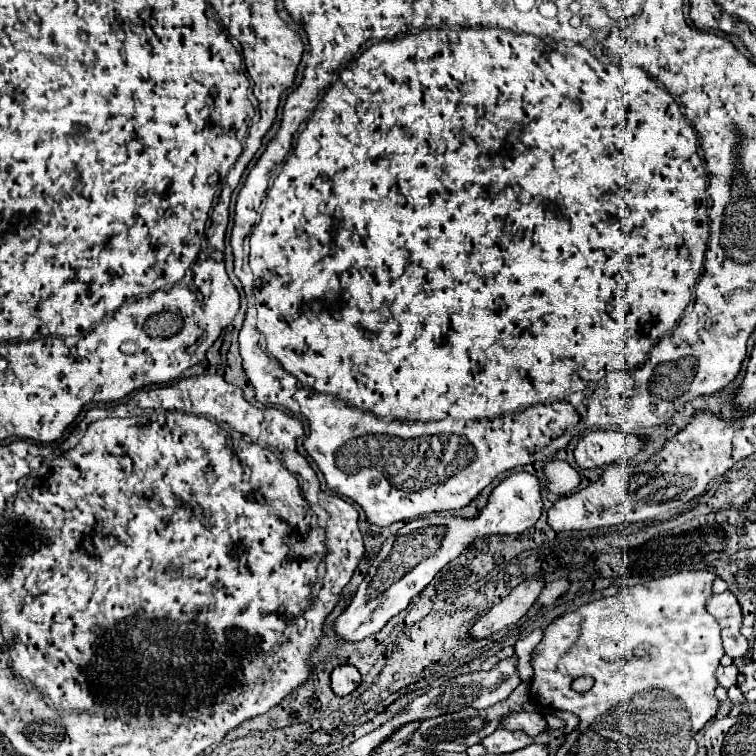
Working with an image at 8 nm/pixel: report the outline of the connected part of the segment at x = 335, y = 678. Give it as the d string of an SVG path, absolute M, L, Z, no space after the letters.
M336 666L332 670L332 692L336 696L348 696L360 684L360 672L354 666Z

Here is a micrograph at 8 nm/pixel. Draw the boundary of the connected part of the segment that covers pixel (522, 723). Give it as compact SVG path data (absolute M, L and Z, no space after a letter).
M522 711L514 716L506 716L506 720L502 720L502 728L506 730L522 730L528 736L536 736L544 730L548 730L548 724L544 720L544 716L536 711Z

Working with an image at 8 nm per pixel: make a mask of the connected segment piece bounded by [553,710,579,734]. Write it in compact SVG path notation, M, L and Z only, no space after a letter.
M555 710L553 715L562 719L565 722L563 731L566 734L575 730L579 724L579 718L573 713L567 711Z

